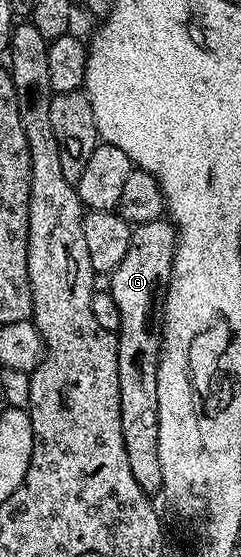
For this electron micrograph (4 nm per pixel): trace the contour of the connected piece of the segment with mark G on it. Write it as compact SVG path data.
M168 220L155 222L141 222L132 226L130 246L126 248L126 256L114 268L110 275L110 293L114 296L114 304L118 304L118 316L120 317L120 329L116 343L118 344L118 392L120 393L120 411L122 412L122 444L126 444L126 460L130 460L130 472L134 472L134 480L138 480L138 488L142 488L145 494L156 496L161 493L164 481L162 480L162 460L158 460L158 364L160 363L160 343L162 341L162 315L164 313L164 294L168 291L168 281L172 275L172 261L176 251L176 227Z

